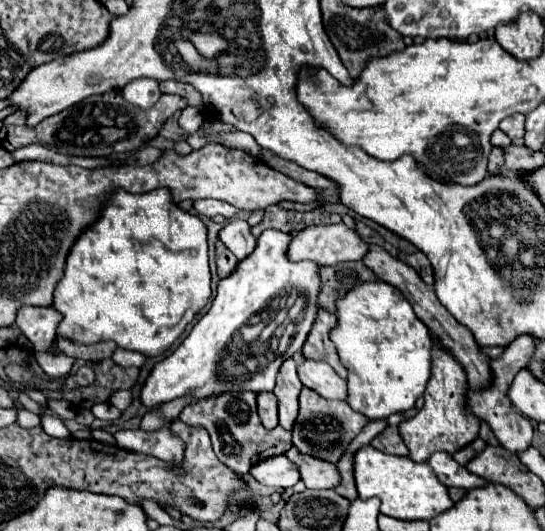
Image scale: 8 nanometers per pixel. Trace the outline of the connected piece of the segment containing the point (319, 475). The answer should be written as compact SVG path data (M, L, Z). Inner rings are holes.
M295 447L287 451L287 457L297 463L301 479L309 489L333 489L341 481L339 471L333 463L319 461L317 457L299 455L299 451Z

